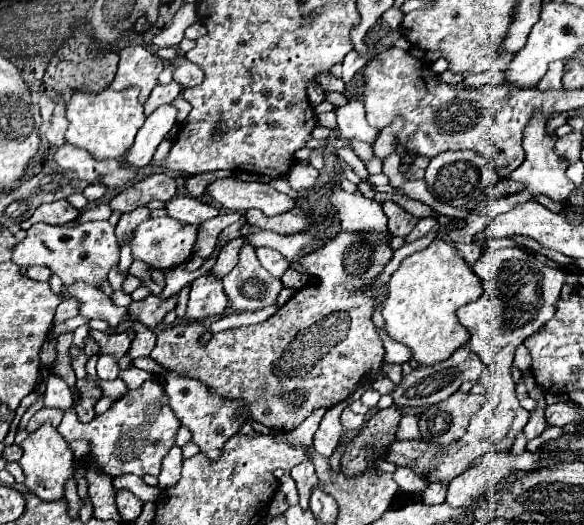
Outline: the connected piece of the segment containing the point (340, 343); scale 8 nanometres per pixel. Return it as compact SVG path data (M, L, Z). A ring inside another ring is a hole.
M340 231L336 237L328 239L320 249L304 255L298 259L298 263L304 267L304 271L316 279L316 283L306 285L306 289L298 289L290 301L276 311L270 319L258 325L240 327L240 329L228 329L222 333L216 333L206 347L198 345L198 325L196 323L176 323L164 331L158 333L156 347L152 349L150 357L164 365L166 369L172 369L176 373L184 373L188 377L196 377L204 381L208 387L212 387L216 393L222 393L228 399L244 399L250 407L250 417L270 429L276 431L292 431L296 429L314 409L318 407L332 407L346 397L350 397L356 389L362 385L370 385L374 377L382 371L382 359L384 359L384 347L382 339L372 323L372 313L378 303L384 303L388 291L386 287L376 285L374 281L384 271L386 263L392 259L394 249L390 247L392 235L386 233L350 233ZM340 263L340 285L332 285L332 273L336 271L336 265ZM294 389L304 391L306 401L300 407L288 405L282 395L290 393Z

